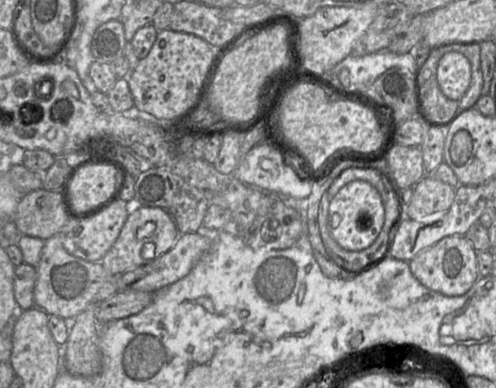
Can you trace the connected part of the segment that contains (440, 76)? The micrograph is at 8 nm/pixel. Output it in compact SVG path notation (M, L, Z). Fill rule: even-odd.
M448 52L438 62L436 80L440 91L450 100L460 101L471 80L469 60L459 52Z

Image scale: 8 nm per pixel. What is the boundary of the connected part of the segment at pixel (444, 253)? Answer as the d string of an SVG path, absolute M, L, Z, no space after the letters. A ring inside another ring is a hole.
M451 235L419 252L409 261L414 277L426 288L444 296L462 296L479 279L477 251L465 235Z

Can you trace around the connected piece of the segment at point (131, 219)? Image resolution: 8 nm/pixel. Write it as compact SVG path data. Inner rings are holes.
M133 207L131 213L128 215L127 220L120 231L118 238L109 249L109 251L106 253L101 263L108 273L112 275L121 275L122 273L130 269L149 264L153 260L165 254L173 247L179 235L180 233L176 227L175 221L167 210L161 207ZM145 242L152 242L155 245L155 258L153 260L147 260L141 256L141 249Z

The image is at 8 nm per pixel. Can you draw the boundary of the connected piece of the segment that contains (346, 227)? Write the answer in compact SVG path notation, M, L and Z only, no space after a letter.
M352 181L330 200L328 226L333 239L345 250L361 251L371 246L385 221L384 207L378 191L365 181Z

